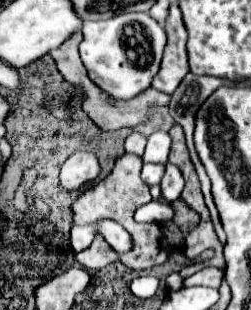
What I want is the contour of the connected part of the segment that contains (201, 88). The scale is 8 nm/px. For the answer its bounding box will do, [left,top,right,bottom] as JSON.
[169,72,233,152]

